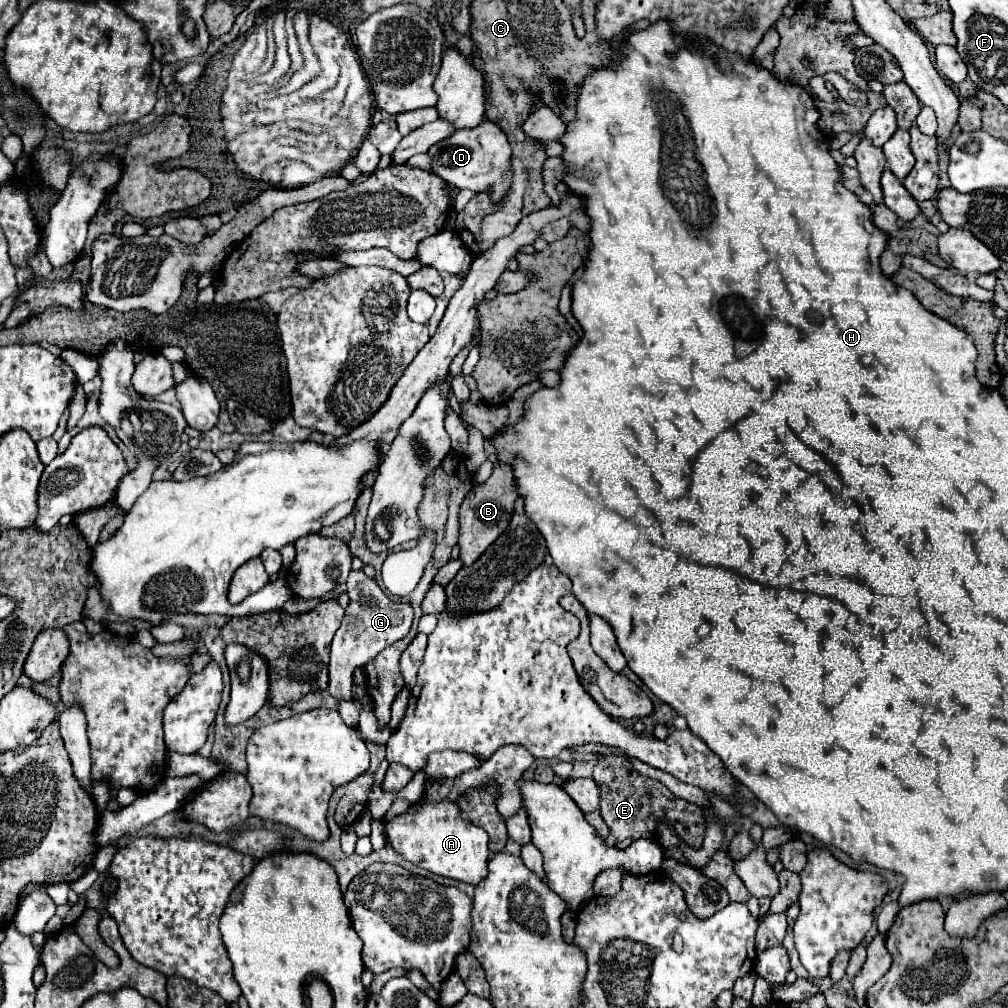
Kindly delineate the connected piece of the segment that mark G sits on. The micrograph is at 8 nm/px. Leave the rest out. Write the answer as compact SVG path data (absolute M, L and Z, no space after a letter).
M352 570L348 576L348 596L350 606L344 614L342 626L334 634L332 646L330 646L330 686L328 692L336 700L352 700L352 674L358 666L364 666L376 658L380 650L386 648L386 644L392 644L400 638L404 638L412 626L412 608L404 602L390 600L374 578L368 578L362 570Z

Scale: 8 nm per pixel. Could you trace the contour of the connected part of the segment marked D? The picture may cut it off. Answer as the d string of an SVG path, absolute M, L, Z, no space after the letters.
M484 120L474 128L456 130L450 138L438 142L428 150L432 158L432 172L456 188L468 188L472 192L492 192L492 198L498 202L510 188L510 176L506 176L510 162L510 144L506 134L498 124Z

